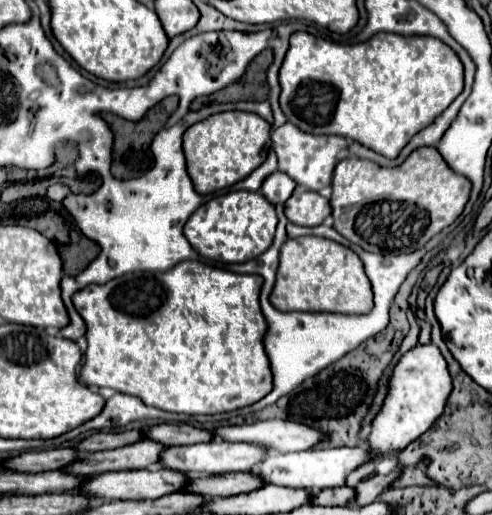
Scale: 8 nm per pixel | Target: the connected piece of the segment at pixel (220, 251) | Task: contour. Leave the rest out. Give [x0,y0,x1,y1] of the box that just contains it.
[184,190,278,264]

